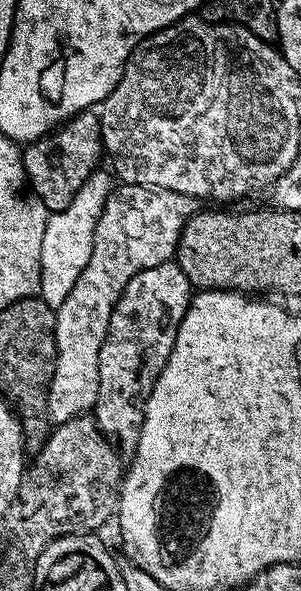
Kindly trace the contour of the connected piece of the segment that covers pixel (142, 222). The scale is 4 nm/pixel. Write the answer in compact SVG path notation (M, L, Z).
M125 183L112 189L94 230L93 253L90 254L90 260L82 274L78 275L78 280L65 301L56 309L56 365L52 383L48 385L46 393L48 416L52 419L53 425L91 413L95 409L98 398L98 354L106 338L110 314L116 308L122 290L126 290L126 282L130 282L134 274L150 270L150 266L158 266L173 259L182 230L188 219L197 211L197 197L178 194L174 190Z

